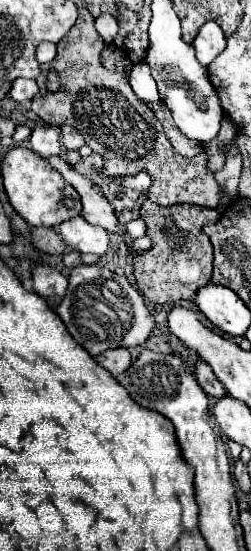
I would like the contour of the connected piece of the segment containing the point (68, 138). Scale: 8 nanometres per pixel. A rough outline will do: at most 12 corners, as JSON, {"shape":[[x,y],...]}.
{"shape":[[64,125],[62,147],[78,151],[84,145],[82,135],[74,127]]}

